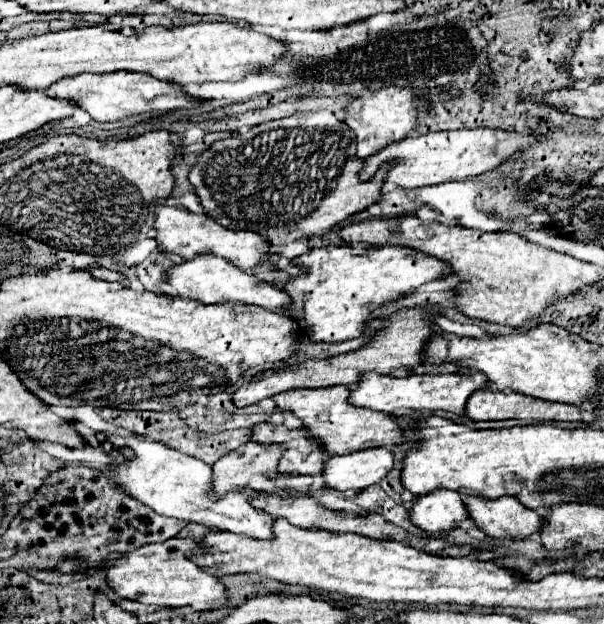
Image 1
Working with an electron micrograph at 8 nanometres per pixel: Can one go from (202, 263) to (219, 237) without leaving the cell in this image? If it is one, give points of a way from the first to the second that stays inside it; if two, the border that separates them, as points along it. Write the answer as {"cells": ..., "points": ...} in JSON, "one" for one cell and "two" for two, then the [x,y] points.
{"cells":"two","points":[[185,260],[190,260],[197,254],[211,253],[213,256],[227,259],[245,272],[252,272]]}

